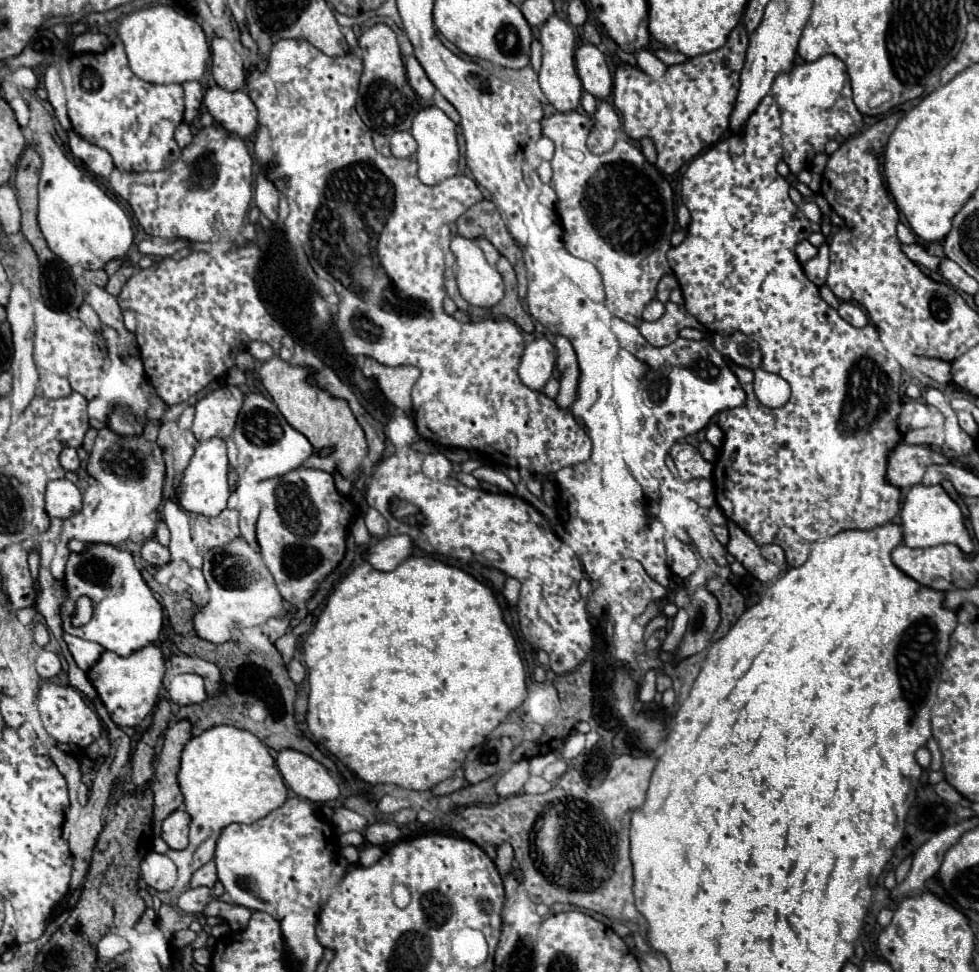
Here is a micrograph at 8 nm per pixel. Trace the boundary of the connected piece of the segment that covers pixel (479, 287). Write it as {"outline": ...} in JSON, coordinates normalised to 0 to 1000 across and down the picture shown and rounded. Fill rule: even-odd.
{"outline":[[[464,242],[460,256],[466,264],[466,289],[470,303],[486,316],[503,316],[515,306],[511,281],[496,269],[484,246]]]}

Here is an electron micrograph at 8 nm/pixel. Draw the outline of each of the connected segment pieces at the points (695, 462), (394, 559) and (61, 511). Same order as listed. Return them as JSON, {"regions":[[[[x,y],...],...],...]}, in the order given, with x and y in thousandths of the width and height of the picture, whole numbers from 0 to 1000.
{"regions":[[[[711,464],[709,470],[701,476],[695,476],[691,474],[691,480],[693,480],[693,487],[697,493],[711,493],[711,491],[719,491],[719,493],[725,493],[727,491],[727,476],[719,474],[717,468]]],[[[394,550],[376,565],[372,575],[386,587],[402,587],[421,571],[423,559],[417,550]]],[[[57,493],[47,503],[47,526],[51,532],[67,534],[84,524],[84,507],[69,493]]]]}

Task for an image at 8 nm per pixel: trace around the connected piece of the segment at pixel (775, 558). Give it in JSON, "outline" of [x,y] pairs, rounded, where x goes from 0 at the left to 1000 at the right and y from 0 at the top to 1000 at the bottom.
{"outline":[[[778,561],[778,571],[780,571],[780,575],[784,575],[787,579],[793,579],[795,583],[799,583],[803,579],[801,567],[797,561]]]}

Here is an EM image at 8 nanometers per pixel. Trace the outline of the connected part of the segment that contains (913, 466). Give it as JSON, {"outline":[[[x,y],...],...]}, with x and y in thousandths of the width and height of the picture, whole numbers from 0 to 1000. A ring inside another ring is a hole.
{"outline":[[[919,456],[907,468],[907,495],[919,503],[934,501],[942,495],[946,483],[954,476],[966,478],[970,476],[970,470],[948,460],[940,460],[940,458],[934,460],[934,458]]]}

